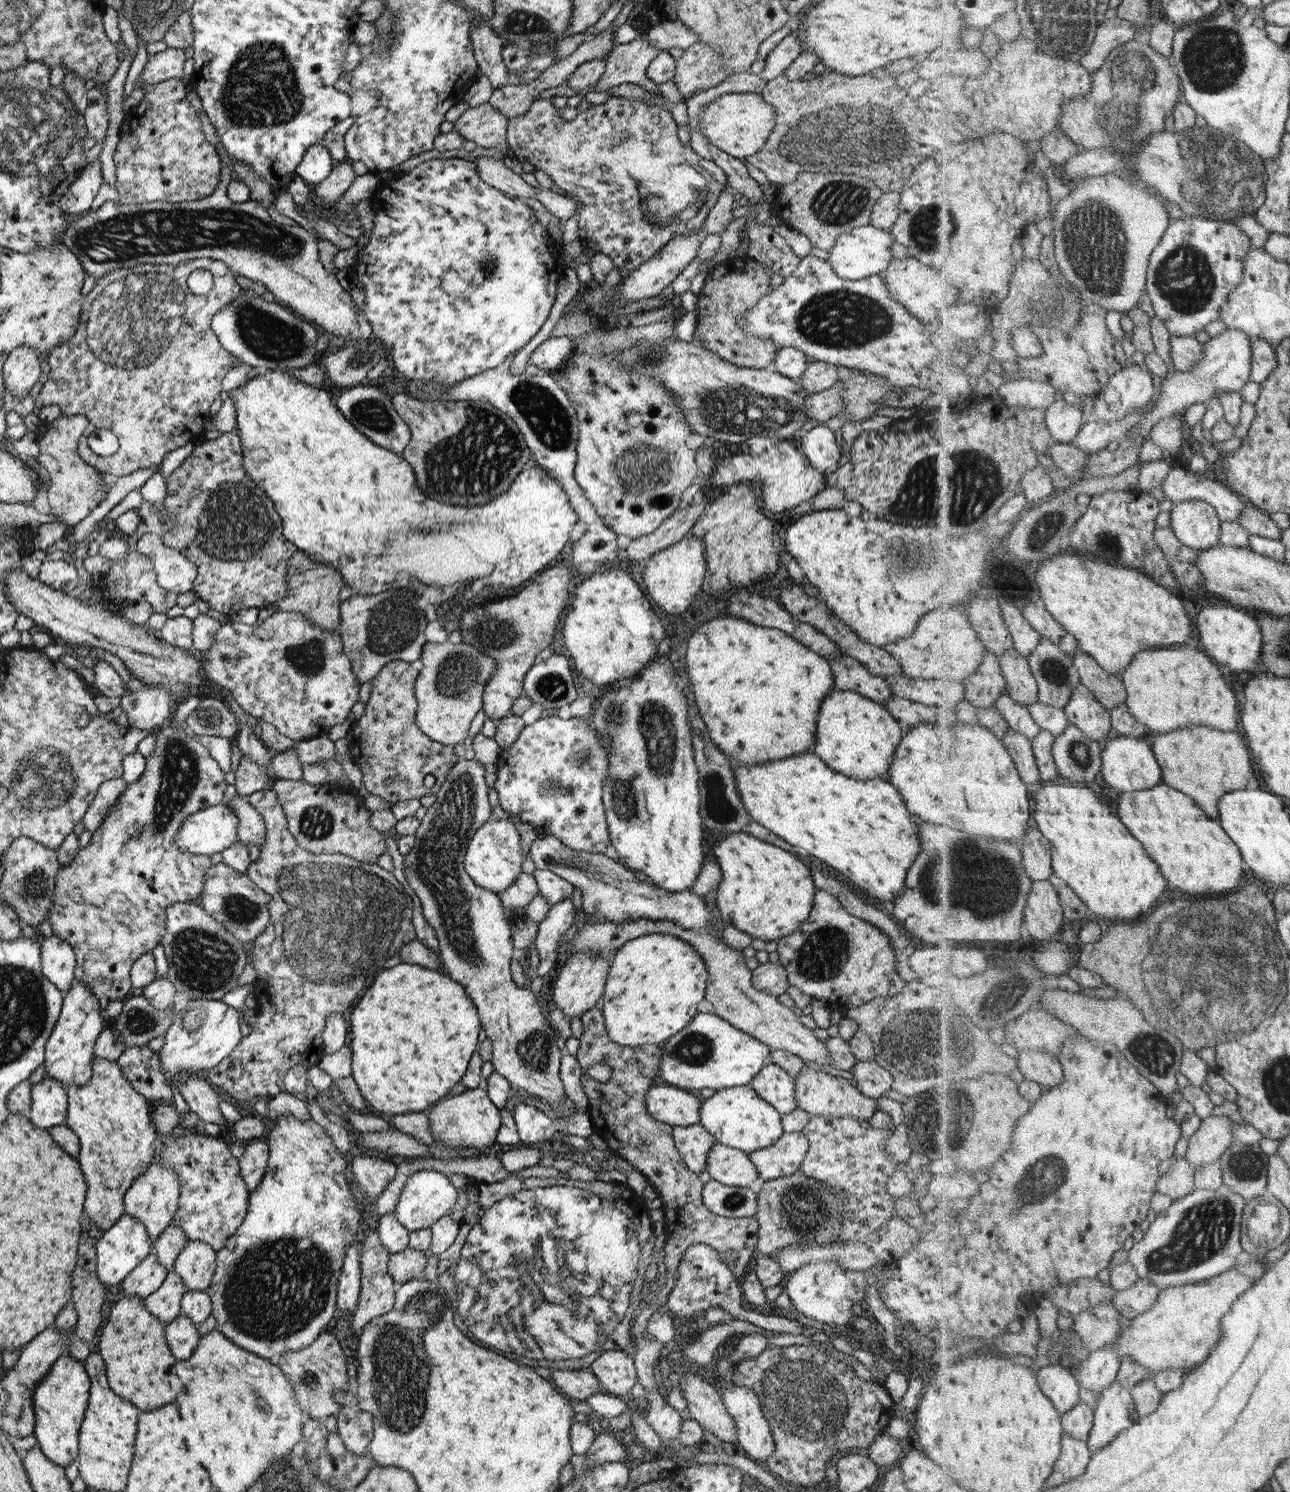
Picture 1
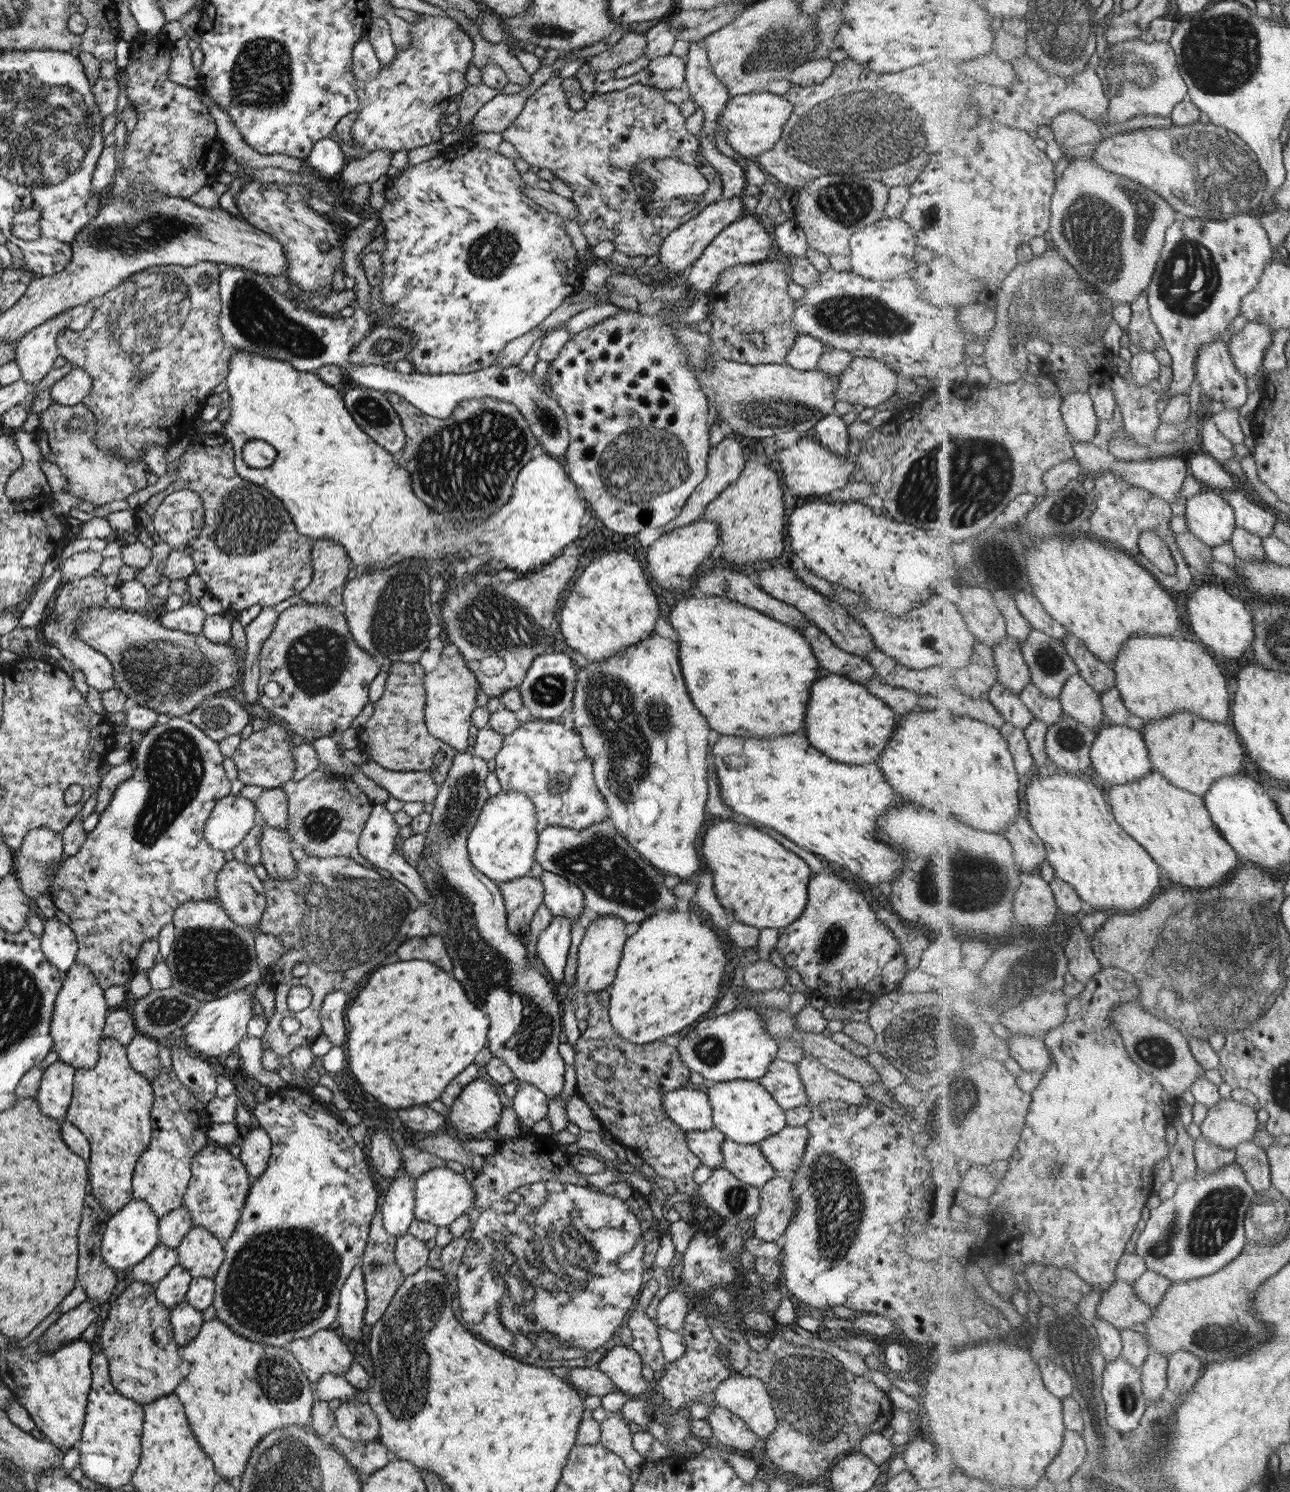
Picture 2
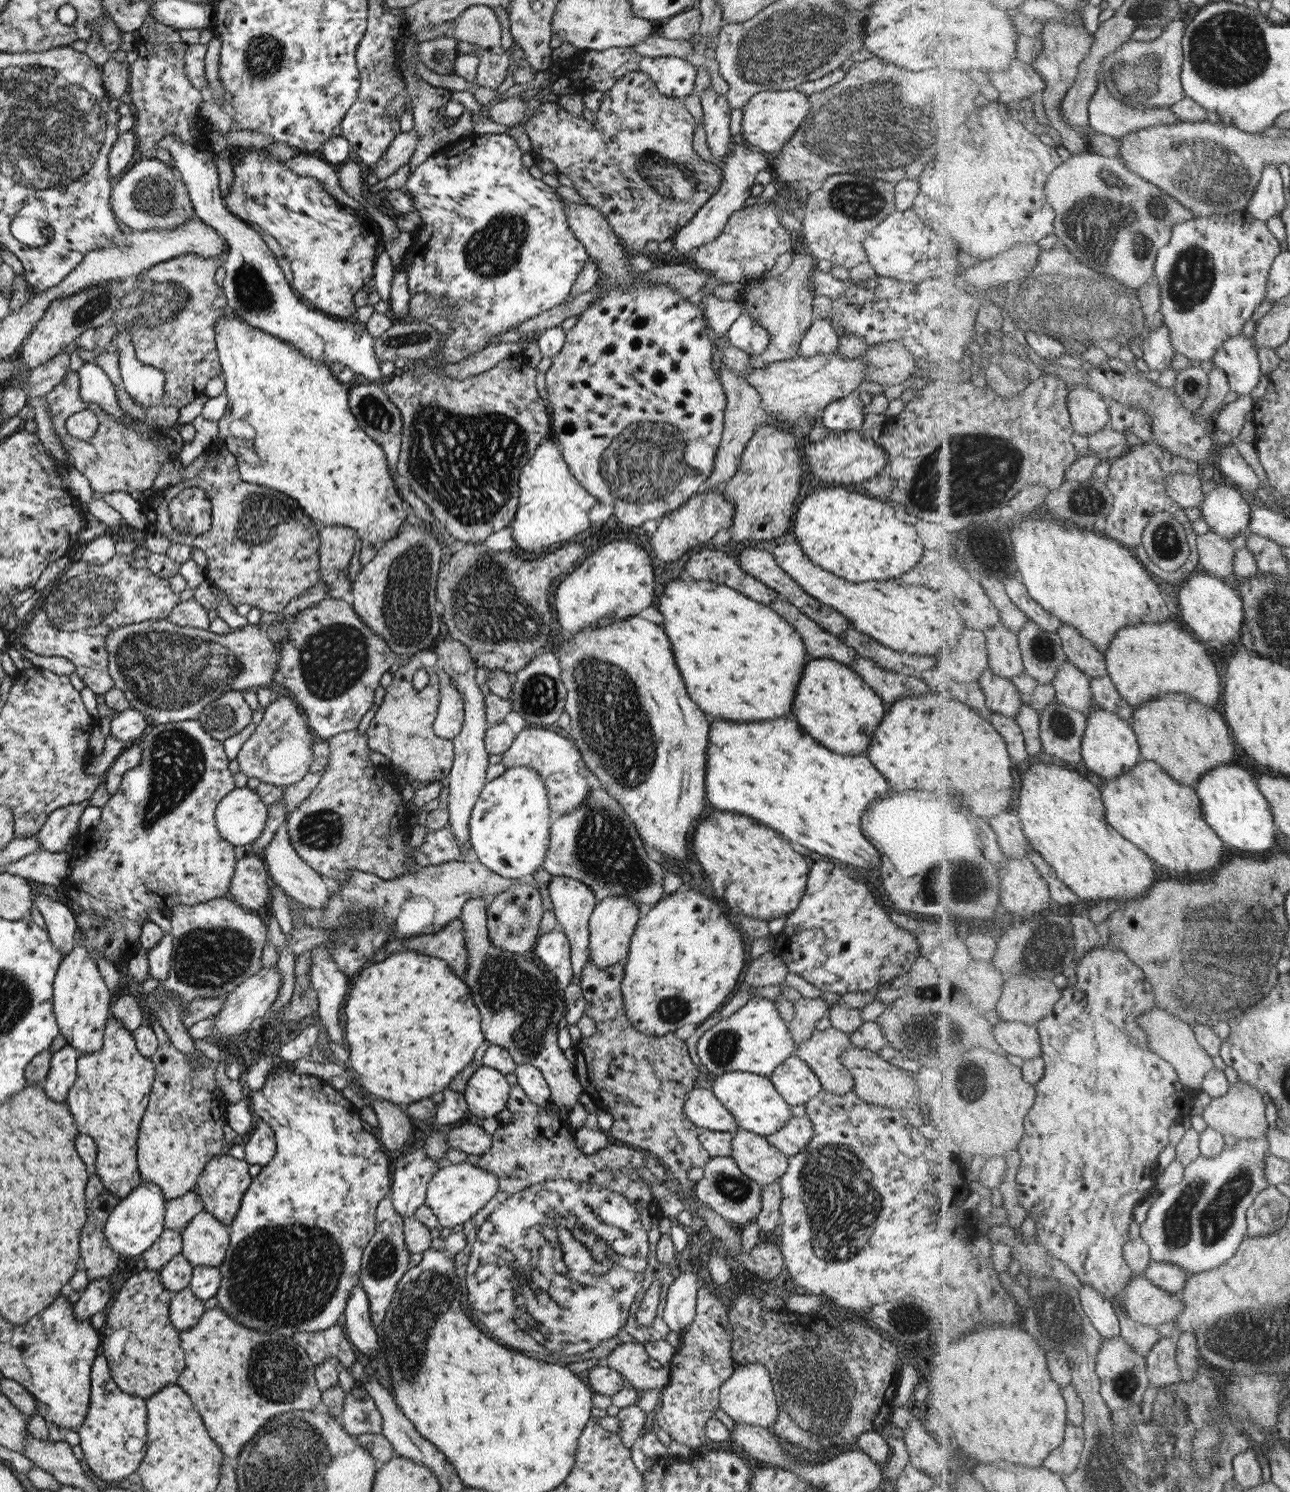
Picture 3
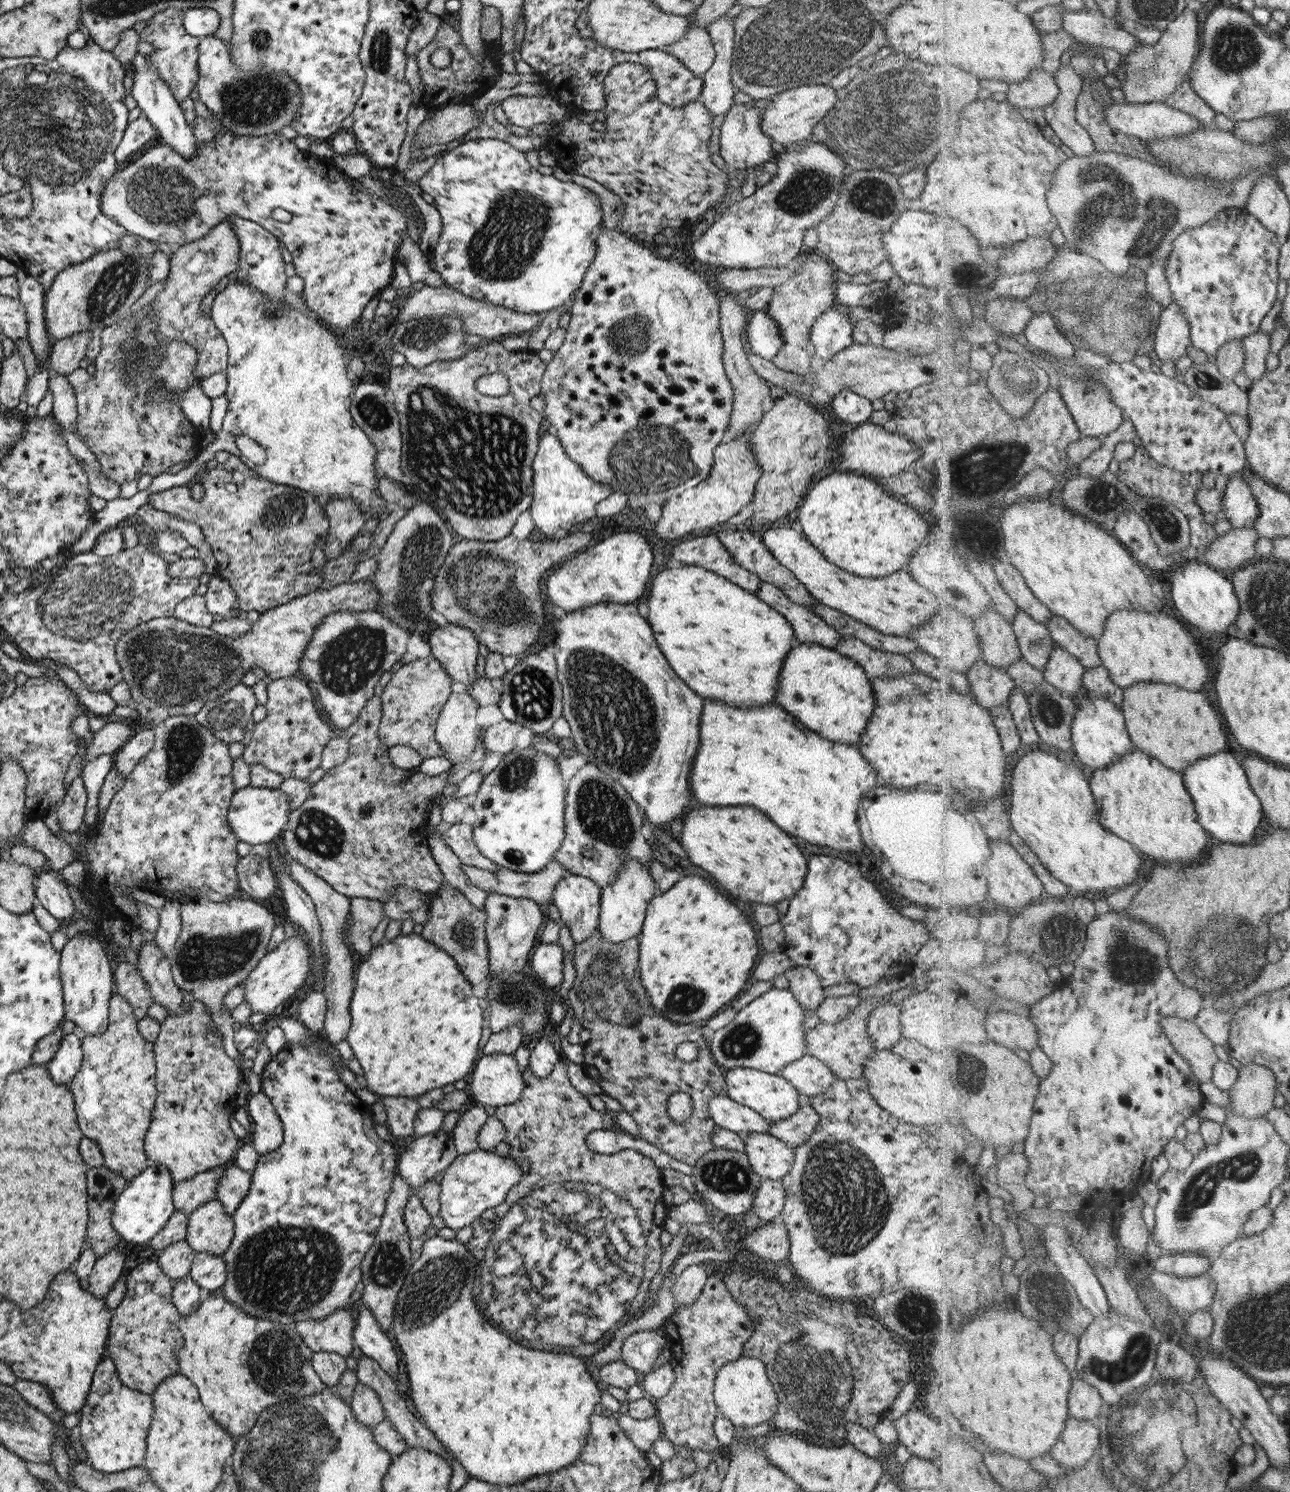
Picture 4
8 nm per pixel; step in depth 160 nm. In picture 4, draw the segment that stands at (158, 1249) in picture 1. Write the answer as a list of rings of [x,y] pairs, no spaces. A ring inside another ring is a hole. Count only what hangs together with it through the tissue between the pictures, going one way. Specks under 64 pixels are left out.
[[[226,1163],[173,1184],[171,1198],[174,1210],[183,1211],[188,1215],[199,1204],[215,1199],[216,1188],[224,1166]]]

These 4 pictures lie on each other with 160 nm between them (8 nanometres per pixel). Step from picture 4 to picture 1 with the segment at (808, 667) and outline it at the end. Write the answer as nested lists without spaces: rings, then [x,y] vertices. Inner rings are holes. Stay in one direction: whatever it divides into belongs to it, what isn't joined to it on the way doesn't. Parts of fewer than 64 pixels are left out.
[[[833,688],[819,705],[813,752],[833,771],[857,780],[883,777],[901,738],[900,725],[879,703],[852,690]]]

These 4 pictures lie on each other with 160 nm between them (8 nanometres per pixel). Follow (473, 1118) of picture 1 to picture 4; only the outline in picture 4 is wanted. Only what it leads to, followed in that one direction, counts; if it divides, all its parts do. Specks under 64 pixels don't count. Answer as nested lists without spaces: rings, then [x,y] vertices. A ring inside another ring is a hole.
[[[487,1054],[476,1059],[467,1077],[469,1102],[490,1111],[496,1106],[507,1106],[515,1102],[523,1091],[523,1078],[522,1074],[519,1074],[517,1063],[512,1054]]]

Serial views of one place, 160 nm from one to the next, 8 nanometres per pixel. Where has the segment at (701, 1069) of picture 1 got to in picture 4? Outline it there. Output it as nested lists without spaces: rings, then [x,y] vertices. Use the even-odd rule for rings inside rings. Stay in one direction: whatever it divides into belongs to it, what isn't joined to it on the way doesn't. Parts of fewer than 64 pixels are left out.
[[[771,987],[741,1008],[729,1024],[716,1030],[708,1041],[711,1058],[721,1070],[751,1068],[778,1075],[784,1066],[805,1055],[803,1017],[807,1010],[797,1004],[797,999],[787,988]]]

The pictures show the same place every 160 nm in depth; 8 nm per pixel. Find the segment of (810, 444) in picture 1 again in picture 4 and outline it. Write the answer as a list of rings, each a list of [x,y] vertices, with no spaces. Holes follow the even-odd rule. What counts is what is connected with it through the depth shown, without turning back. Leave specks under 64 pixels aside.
[[[841,387],[830,402],[833,416],[849,424],[863,424],[873,409],[870,400],[855,394],[849,387]]]

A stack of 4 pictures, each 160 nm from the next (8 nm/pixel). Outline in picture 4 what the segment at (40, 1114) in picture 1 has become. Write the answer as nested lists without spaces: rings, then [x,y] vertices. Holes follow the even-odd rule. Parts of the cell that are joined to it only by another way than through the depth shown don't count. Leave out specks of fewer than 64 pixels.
[[[65,1034],[52,1059],[46,1064],[49,1078],[59,1086],[67,1086],[79,1071],[81,1059],[79,1038],[75,1034]]]

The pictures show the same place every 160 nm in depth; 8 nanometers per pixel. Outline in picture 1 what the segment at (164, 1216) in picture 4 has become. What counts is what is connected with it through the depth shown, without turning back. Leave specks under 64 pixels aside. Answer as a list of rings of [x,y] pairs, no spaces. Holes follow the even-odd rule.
[[[123,1213],[107,1230],[102,1232],[96,1242],[95,1262],[99,1282],[107,1289],[109,1286],[123,1282],[125,1276],[150,1253],[152,1244],[146,1228],[132,1216]]]

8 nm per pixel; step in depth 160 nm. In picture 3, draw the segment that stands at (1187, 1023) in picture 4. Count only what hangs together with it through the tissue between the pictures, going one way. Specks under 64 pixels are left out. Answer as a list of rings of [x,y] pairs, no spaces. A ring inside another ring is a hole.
[[[1158,1007],[1147,1010],[1147,1013],[1137,1019],[1137,1022],[1149,1038],[1151,1052],[1159,1054],[1173,1065],[1183,1085],[1199,1091],[1209,1072],[1214,1070],[1215,1062],[1213,1062],[1213,1057],[1209,1056],[1207,1050],[1199,1044],[1195,1032],[1193,1032],[1194,1026]]]

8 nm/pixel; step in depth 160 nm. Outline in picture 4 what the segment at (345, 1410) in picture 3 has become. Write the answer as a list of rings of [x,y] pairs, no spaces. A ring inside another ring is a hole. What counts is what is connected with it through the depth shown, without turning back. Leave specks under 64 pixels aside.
[[[359,1382],[353,1389],[348,1405],[355,1420],[369,1428],[373,1428],[384,1419],[385,1411],[375,1391]]]

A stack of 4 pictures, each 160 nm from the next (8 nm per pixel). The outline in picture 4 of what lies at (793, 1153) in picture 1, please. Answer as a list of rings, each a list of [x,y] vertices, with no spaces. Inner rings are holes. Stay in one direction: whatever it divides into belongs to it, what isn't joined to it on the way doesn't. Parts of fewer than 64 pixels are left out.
[[[804,1104],[798,1106],[791,1116],[771,1124],[768,1133],[795,1149],[808,1140],[818,1120],[819,1115],[815,1109],[809,1104]]]

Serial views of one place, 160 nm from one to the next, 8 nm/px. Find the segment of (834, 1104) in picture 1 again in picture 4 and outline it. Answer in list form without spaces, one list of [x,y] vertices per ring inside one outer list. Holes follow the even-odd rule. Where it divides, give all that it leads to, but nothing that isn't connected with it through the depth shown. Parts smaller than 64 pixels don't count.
[[[885,980],[877,981],[876,984],[865,988],[859,988],[859,1004],[843,1020],[839,1020],[835,1024],[818,1023],[813,1029],[806,1032],[805,1037],[803,1037],[805,1055],[823,1061],[824,1065],[831,1070],[834,1080],[853,1080],[857,1076],[861,1076],[864,1060],[873,1056],[874,1052],[871,1040],[867,1040],[867,1029],[865,1029],[867,1017],[869,1017],[871,1010],[877,1006],[878,1000],[887,997],[889,992],[893,992],[897,988],[899,988],[897,982],[887,983]]]

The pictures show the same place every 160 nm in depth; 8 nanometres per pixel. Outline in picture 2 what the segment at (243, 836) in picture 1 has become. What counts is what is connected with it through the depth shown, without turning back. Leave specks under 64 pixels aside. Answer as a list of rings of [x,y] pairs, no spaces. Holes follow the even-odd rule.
[[[262,826],[259,839],[260,863],[266,870],[268,878],[294,878],[296,874],[295,859],[292,857],[292,838],[286,828]]]

